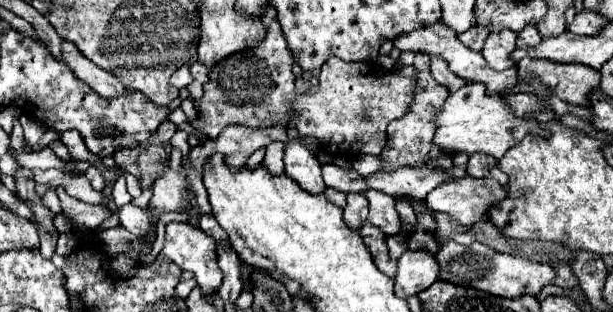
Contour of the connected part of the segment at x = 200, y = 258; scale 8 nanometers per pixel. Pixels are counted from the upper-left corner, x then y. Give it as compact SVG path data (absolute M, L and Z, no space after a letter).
M176 221L166 223L166 239L160 253L168 257L172 263L176 263L182 271L192 271L202 291L214 293L222 285L222 269L218 267L218 261L216 261L216 241L204 231L200 231L198 227L190 223L176 223Z

